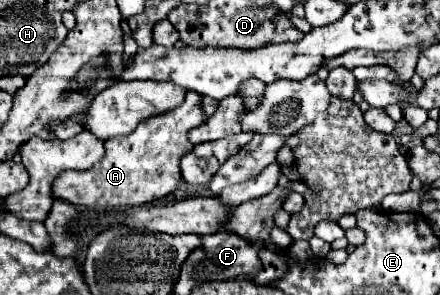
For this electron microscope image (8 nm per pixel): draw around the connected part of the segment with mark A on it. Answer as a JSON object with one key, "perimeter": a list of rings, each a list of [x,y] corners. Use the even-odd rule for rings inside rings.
{"perimeter":[[[188,91],[185,101],[171,111],[155,115],[141,121],[129,135],[119,135],[105,141],[105,157],[89,171],[67,171],[59,175],[53,183],[53,195],[65,199],[73,205],[83,205],[87,209],[119,209],[119,207],[139,207],[155,199],[167,197],[177,191],[181,181],[181,157],[193,149],[187,139],[187,131],[199,127],[207,121],[203,111],[203,95]]]}

